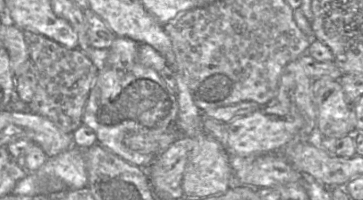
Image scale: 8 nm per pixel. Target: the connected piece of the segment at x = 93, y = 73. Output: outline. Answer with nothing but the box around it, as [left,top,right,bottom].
[23,32,99,134]

